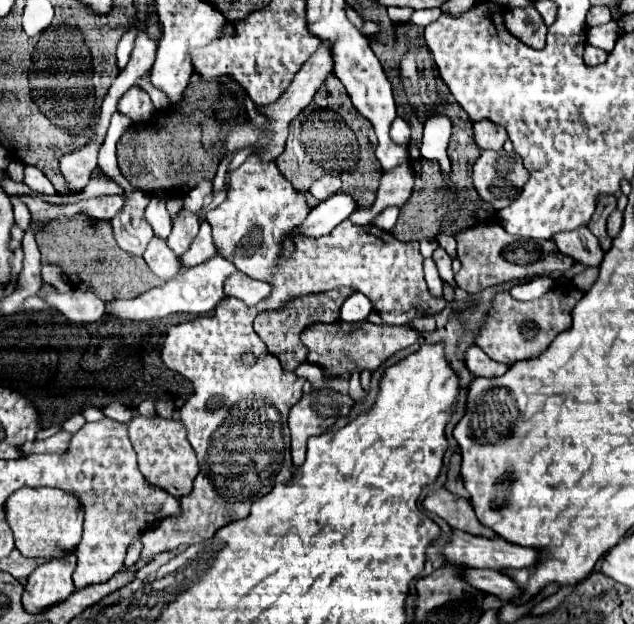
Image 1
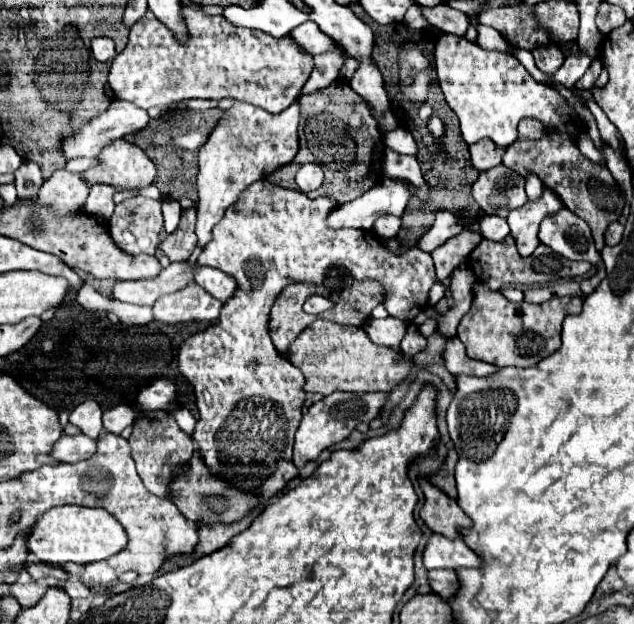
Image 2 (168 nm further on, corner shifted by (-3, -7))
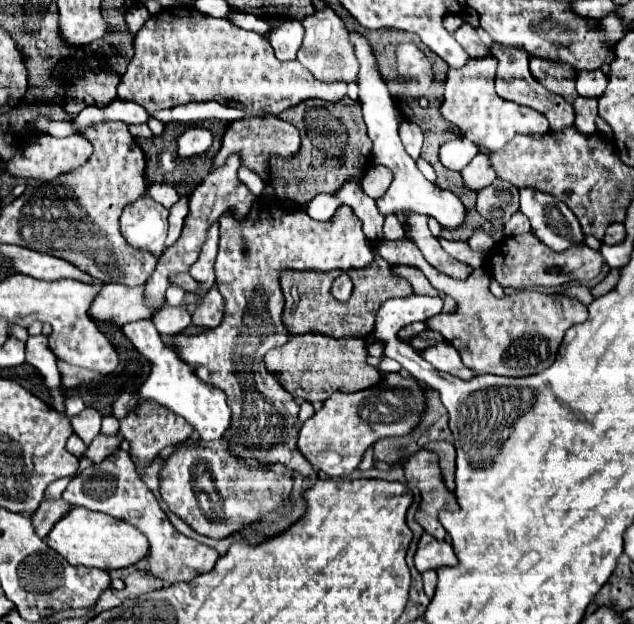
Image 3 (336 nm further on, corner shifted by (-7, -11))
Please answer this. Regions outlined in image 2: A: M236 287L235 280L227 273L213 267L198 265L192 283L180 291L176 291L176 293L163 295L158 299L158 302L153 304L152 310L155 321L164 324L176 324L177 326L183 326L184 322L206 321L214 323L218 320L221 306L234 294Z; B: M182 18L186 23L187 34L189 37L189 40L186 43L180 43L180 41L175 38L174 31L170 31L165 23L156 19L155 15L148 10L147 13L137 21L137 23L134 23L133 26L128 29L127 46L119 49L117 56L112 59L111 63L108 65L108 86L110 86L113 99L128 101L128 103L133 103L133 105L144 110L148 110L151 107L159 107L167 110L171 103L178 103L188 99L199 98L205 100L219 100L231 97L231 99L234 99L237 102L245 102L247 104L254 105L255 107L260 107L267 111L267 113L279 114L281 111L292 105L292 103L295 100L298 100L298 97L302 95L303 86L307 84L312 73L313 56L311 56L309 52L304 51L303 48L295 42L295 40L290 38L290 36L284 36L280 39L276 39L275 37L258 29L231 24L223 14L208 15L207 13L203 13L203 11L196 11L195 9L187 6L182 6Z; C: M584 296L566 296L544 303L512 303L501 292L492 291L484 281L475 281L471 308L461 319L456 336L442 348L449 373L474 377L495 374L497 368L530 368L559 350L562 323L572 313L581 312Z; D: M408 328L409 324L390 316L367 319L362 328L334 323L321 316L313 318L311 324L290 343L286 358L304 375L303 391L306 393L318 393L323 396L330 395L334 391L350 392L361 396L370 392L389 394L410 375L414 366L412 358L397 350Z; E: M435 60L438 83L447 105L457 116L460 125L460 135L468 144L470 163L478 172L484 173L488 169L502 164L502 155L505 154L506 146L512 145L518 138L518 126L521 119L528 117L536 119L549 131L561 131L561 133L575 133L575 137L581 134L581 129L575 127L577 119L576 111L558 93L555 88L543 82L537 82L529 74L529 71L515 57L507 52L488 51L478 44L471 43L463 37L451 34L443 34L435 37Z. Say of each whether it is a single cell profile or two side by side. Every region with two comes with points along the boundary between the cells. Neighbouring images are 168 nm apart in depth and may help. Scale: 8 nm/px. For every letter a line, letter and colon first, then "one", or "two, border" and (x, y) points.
A: two, border (193, 282), (199, 284), (222, 303)
B: one
C: two, border (456, 335), (463, 345), (465, 353), (470, 358), (489, 362), (496, 368)
D: two, border (362, 328), (373, 342), (396, 349)
E: two, border (468, 145), (480, 138), (489, 138), (496, 144), (505, 146)

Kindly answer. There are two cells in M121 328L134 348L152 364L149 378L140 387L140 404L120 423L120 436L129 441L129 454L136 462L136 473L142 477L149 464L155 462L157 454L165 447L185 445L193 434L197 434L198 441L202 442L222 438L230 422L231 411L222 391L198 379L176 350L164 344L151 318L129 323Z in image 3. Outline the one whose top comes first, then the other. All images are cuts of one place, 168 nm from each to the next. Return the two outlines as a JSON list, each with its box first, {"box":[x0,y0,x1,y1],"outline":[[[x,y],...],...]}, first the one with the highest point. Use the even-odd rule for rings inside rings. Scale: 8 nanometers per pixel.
[{"box":[121,318,231,442],"outline":[[[151,318],[129,323],[121,328],[134,348],[152,364],[149,378],[140,387],[139,403],[153,401],[168,411],[181,415],[198,435],[198,441],[209,442],[222,438],[231,417],[226,396],[222,391],[204,383],[194,375],[192,368],[178,356],[176,350],[164,344]]]},{"box":[120,401,195,477],"outline":[[[147,401],[135,406],[129,414],[121,420],[120,436],[130,443],[129,454],[136,462],[136,473],[140,477],[144,476],[146,469],[151,462],[155,462],[159,453],[168,446],[185,445],[185,442],[192,439],[195,434],[191,425],[181,415],[168,411],[165,407],[153,401]]]}]

